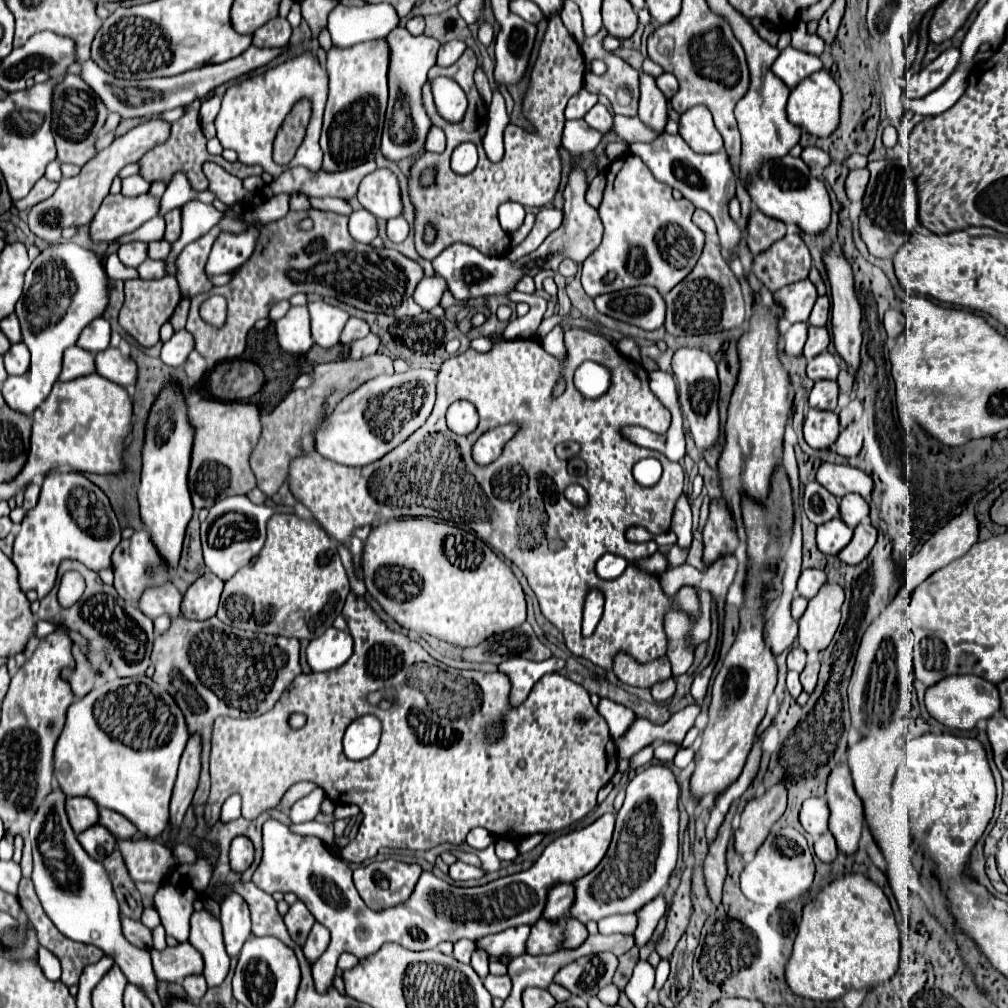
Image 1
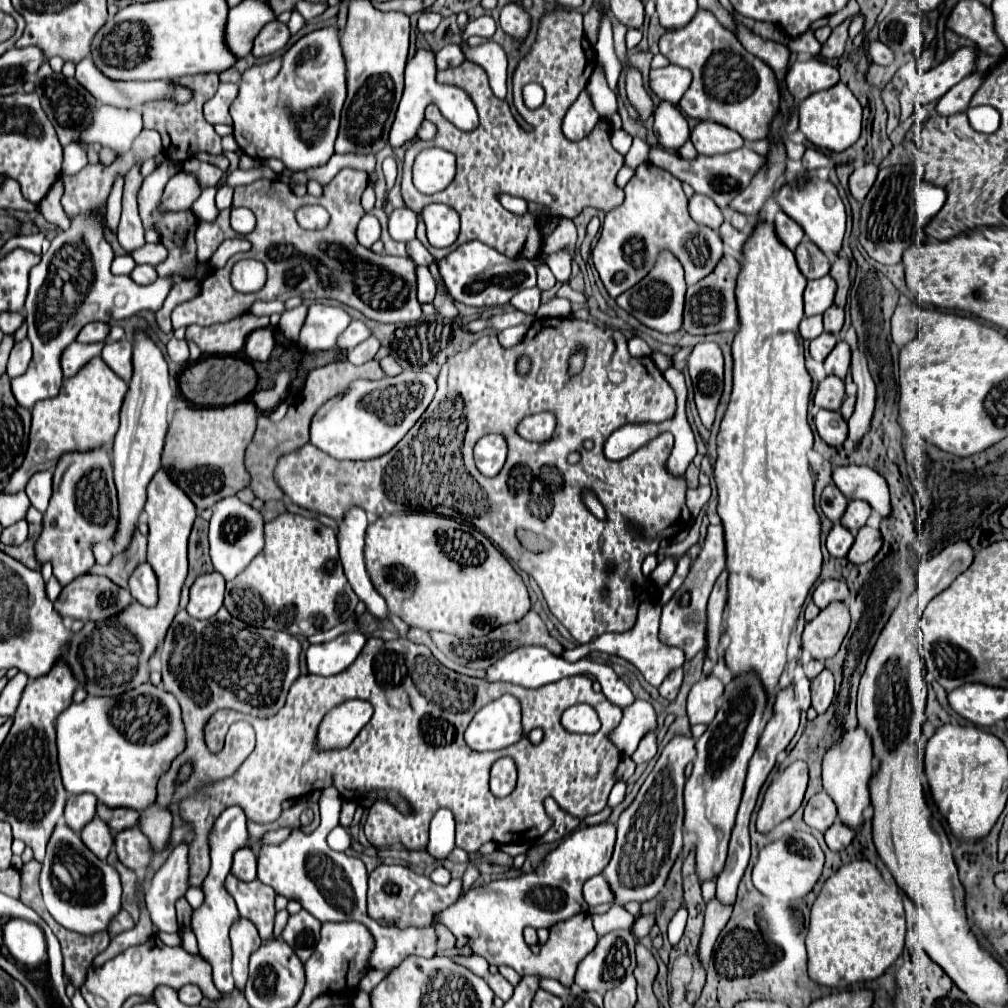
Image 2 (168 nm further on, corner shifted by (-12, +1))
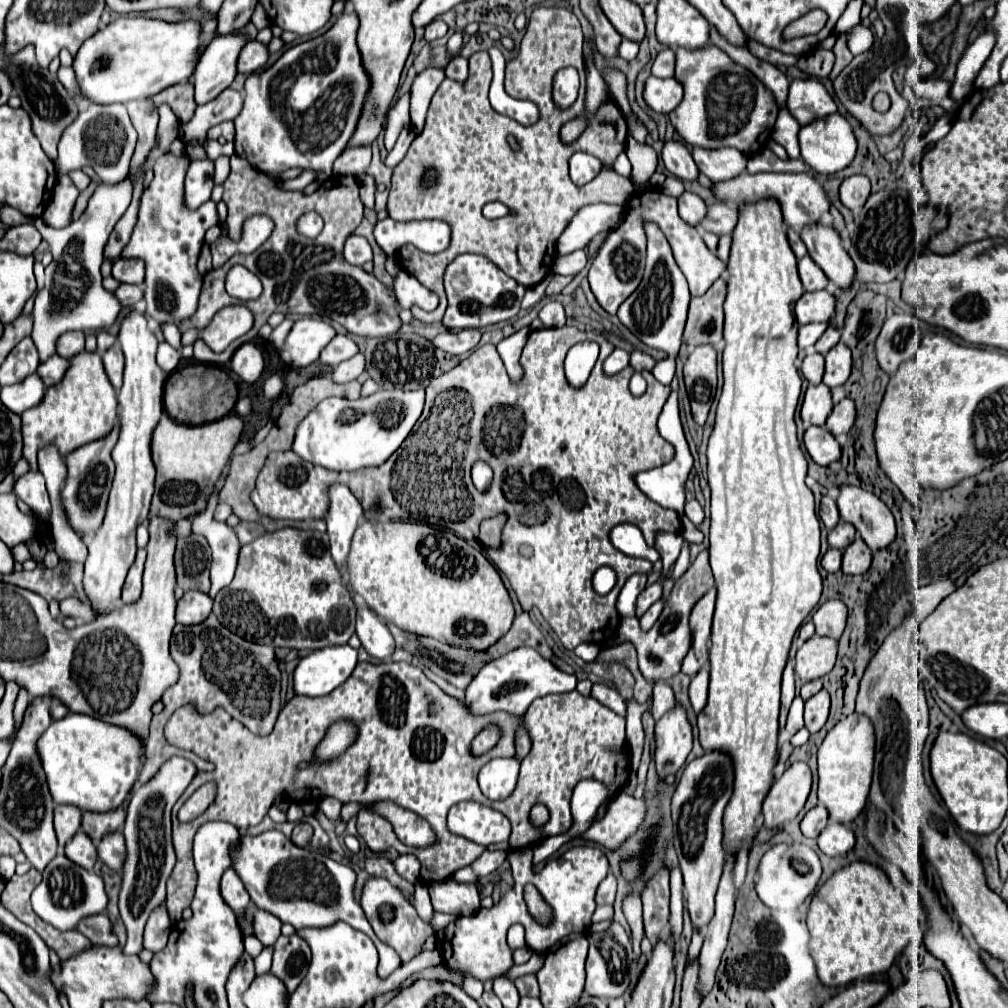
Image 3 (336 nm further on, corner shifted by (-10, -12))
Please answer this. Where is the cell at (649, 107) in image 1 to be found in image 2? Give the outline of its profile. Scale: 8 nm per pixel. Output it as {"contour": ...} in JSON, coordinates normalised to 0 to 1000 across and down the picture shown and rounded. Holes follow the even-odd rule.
{"contour":[[[655,100],[651,104],[647,128],[653,138],[653,144],[663,150],[671,150],[685,134],[679,112],[669,102],[663,100]]]}

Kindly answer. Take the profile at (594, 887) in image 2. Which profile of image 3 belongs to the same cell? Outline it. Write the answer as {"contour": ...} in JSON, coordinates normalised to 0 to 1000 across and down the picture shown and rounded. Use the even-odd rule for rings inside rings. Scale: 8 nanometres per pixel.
{"contour":[[[605,865],[593,881],[591,897],[609,897],[609,889],[611,889],[611,869]]]}

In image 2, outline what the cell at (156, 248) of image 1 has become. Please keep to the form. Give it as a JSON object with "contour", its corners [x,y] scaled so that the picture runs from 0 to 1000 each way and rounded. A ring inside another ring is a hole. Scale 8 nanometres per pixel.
{"contour":[[[145,241],[143,245],[135,247],[135,249],[131,251],[131,255],[133,255],[133,259],[135,259],[137,263],[141,263],[141,261],[157,263],[157,261],[163,259],[163,255],[167,255],[167,253],[165,253],[163,243],[159,243],[159,241]]]}

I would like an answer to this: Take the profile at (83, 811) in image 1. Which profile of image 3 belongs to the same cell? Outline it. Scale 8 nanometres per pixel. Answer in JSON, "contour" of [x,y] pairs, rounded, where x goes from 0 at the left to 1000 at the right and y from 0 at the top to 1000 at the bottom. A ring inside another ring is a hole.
{"contour":[[[75,800],[54,802],[54,823],[60,839],[63,839],[79,823],[79,812],[81,812],[81,806]]]}

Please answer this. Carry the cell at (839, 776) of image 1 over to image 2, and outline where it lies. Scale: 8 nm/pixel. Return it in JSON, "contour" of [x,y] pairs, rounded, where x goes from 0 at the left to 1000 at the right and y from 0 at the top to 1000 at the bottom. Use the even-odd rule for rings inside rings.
{"contour":[[[855,721],[837,727],[837,731],[829,739],[825,739],[825,743],[817,749],[815,757],[817,783],[827,793],[835,816],[847,824],[857,816],[857,803],[863,799],[861,789],[863,769],[865,769],[865,737]]]}

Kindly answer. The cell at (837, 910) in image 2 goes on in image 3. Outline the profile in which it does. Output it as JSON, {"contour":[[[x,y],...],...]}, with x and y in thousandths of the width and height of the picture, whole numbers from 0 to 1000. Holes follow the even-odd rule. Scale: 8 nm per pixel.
{"contour":[[[845,855],[829,863],[808,887],[802,901],[802,923],[804,923],[804,946],[810,954],[813,974],[819,978],[837,978],[853,970],[877,966],[887,950],[903,935],[903,923],[907,913],[913,913],[913,903],[905,903],[895,885],[885,879],[881,869],[867,857]]]}

